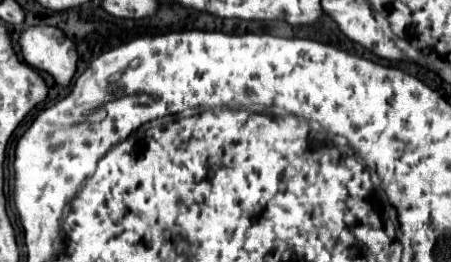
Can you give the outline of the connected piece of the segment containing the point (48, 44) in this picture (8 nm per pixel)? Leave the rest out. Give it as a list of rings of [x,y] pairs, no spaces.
[[[26,27],[20,31],[18,45],[22,49],[24,61],[30,67],[50,73],[56,83],[68,87],[76,73],[78,53],[74,43],[58,27]]]

